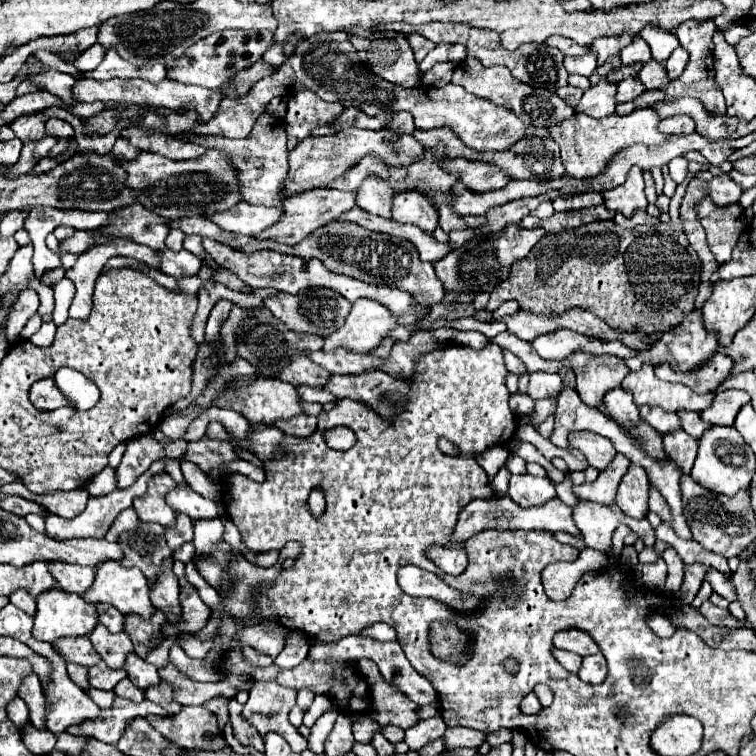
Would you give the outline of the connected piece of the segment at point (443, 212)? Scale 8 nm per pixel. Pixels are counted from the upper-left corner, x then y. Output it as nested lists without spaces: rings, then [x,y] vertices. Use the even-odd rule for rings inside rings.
[[[435,201],[435,209],[439,213],[439,227],[445,231],[445,233],[451,233],[451,231],[463,231],[463,229],[475,229],[475,227],[481,227],[487,223],[485,217],[459,217],[455,215],[447,203],[443,201]]]

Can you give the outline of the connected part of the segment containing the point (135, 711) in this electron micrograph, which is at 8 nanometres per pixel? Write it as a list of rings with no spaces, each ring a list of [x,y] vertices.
[[[117,697],[111,709],[101,711],[101,717],[84,721],[77,727],[71,727],[69,733],[77,736],[91,736],[104,743],[117,745],[121,733],[125,731],[125,725],[129,725],[129,721],[137,717],[147,717],[147,715],[167,717],[169,713],[161,705],[151,703],[149,699],[141,703],[133,703],[129,699]]]

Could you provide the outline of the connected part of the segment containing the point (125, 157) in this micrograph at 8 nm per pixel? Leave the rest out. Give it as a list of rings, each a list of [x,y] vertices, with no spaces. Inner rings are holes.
[[[117,137],[115,145],[111,149],[111,155],[119,161],[133,161],[133,157],[137,157],[137,153],[141,153],[141,151],[137,151],[137,147],[129,145],[129,141],[125,141],[125,137]]]

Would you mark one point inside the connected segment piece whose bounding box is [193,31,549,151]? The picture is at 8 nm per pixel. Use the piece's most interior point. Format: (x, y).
(328, 64)

